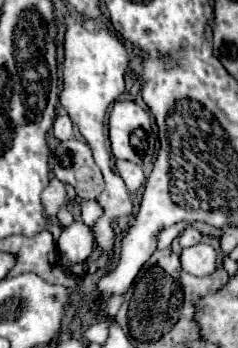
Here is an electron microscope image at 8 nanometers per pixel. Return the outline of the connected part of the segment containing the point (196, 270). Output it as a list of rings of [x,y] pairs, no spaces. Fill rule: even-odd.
[[[200,242],[192,248],[184,248],[180,254],[180,260],[184,270],[194,276],[210,276],[220,266],[218,250],[206,242]]]

